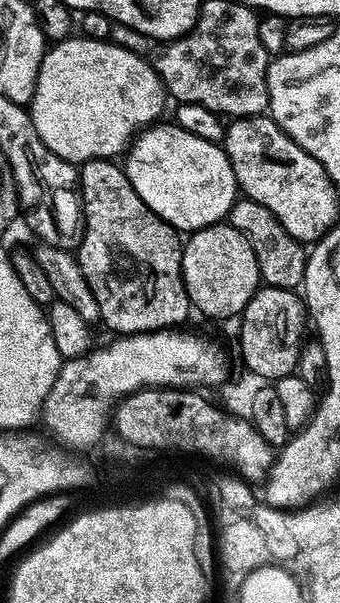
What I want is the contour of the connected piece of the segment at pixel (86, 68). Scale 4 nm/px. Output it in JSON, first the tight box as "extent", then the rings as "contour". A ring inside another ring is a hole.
{"extent":[29,34,169,166],"contour":[[[75,34],[52,43],[44,51],[29,111],[33,126],[37,126],[37,134],[41,134],[41,142],[45,142],[45,146],[49,146],[57,158],[82,166],[91,160],[122,157],[130,149],[137,134],[152,127],[162,117],[159,115],[166,104],[169,104],[169,97],[155,72],[154,63],[148,57],[133,54],[133,50],[125,50],[114,42]]]}

